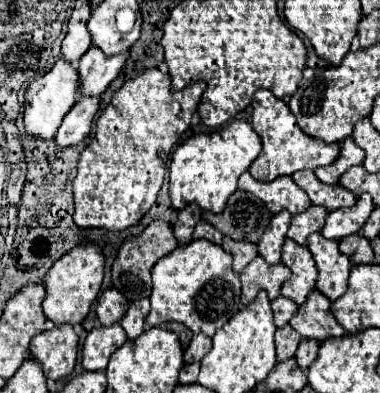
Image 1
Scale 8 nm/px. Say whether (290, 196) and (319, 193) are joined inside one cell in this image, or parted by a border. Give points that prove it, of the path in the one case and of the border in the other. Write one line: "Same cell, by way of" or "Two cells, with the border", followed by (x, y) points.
Two cells, with the border (291, 177), (293, 179), (294, 185), (296, 185), (298, 189), (304, 190), (306, 192), (306, 195), (309, 196), (309, 198), (311, 199), (312, 205)

